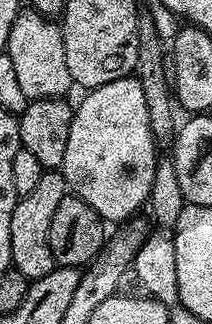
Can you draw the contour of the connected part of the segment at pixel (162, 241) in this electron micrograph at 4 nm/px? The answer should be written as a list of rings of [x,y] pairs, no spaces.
[[[160,158],[156,162],[153,185],[150,189],[148,208],[151,207],[152,222],[161,229],[152,228],[148,232],[148,242],[143,243],[133,264],[133,273],[137,275],[140,287],[150,298],[161,301],[168,307],[176,307],[179,304],[179,290],[177,289],[176,273],[176,247],[174,227],[179,220],[180,213],[186,206],[186,199],[181,193],[181,187],[177,182],[174,160]]]

